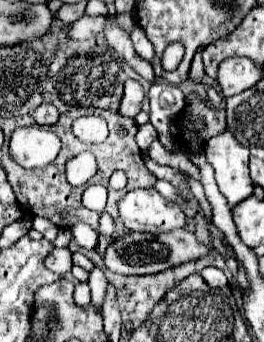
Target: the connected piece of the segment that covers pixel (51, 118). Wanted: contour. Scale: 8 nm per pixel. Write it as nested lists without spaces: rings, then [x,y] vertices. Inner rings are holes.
[[[42,103],[42,105],[38,105],[34,111],[30,111],[30,115],[32,115],[32,119],[38,123],[38,125],[54,125],[56,121],[58,121],[58,117],[60,117],[60,113],[58,113],[58,109],[52,105],[52,103]]]

